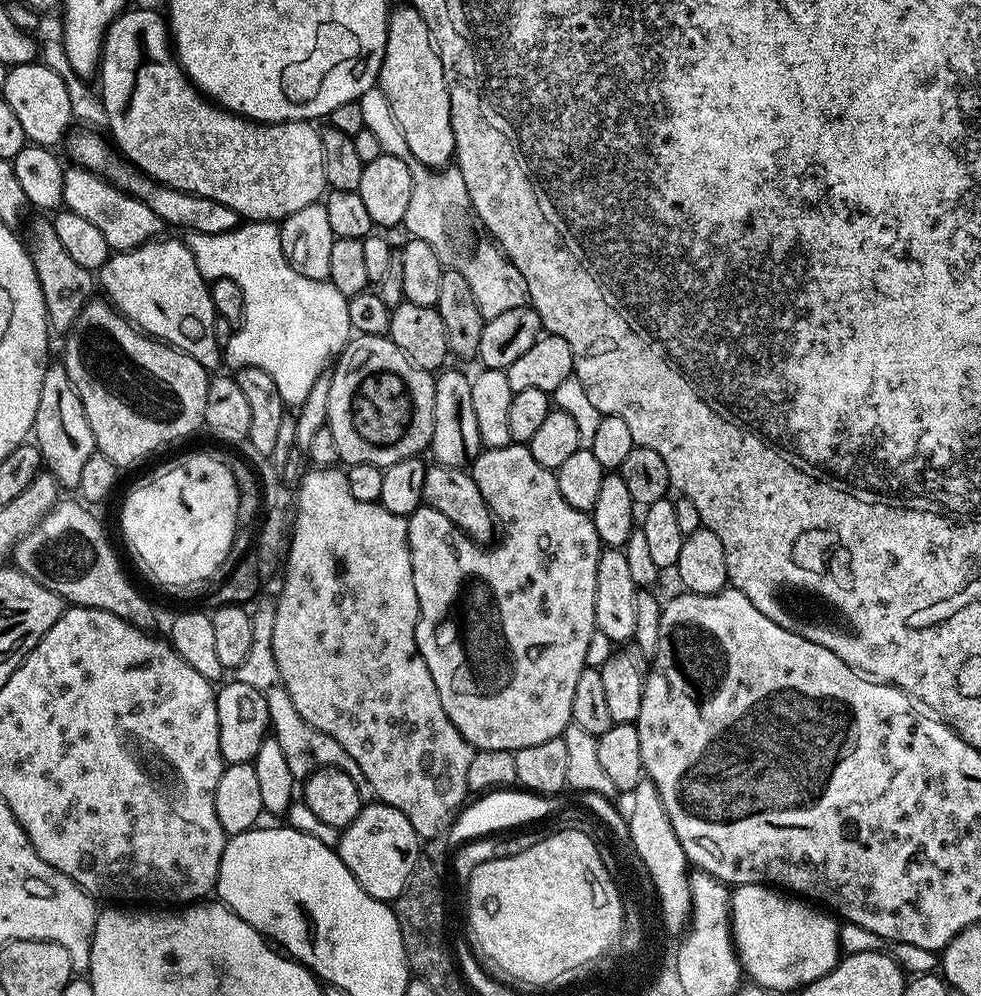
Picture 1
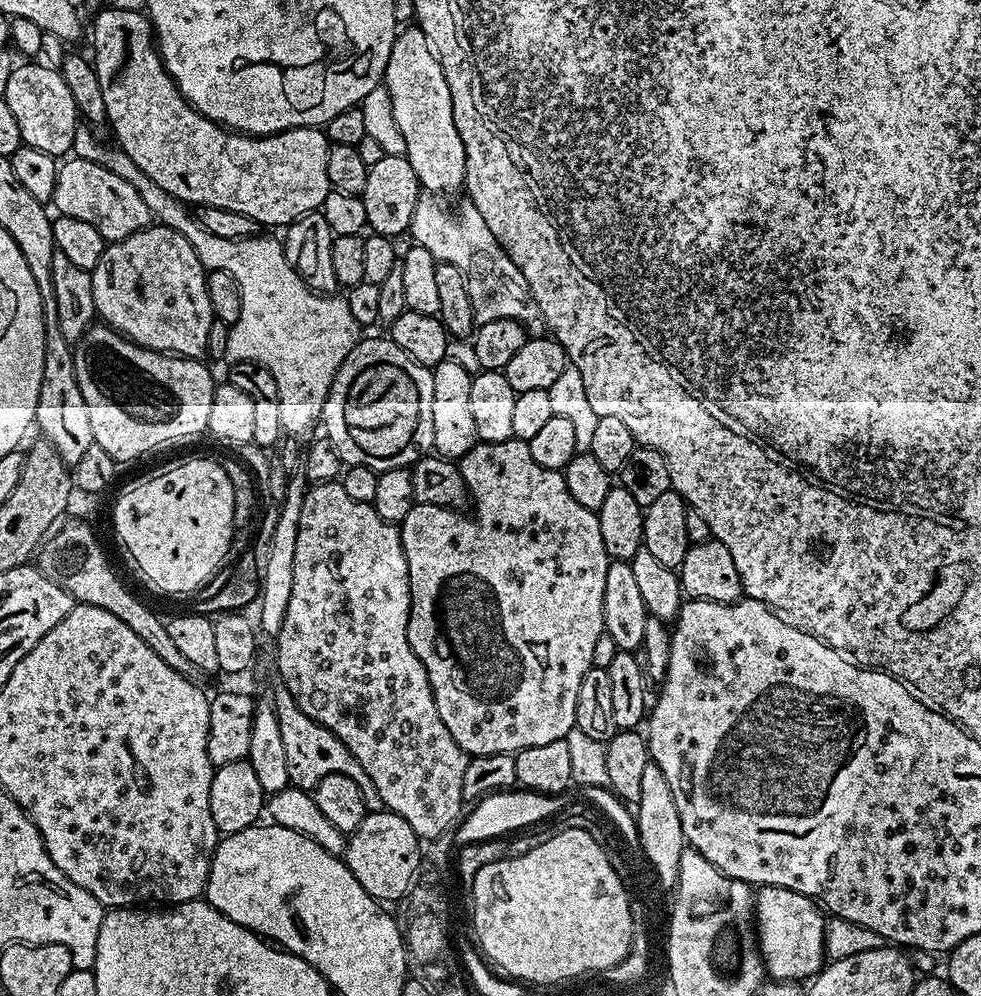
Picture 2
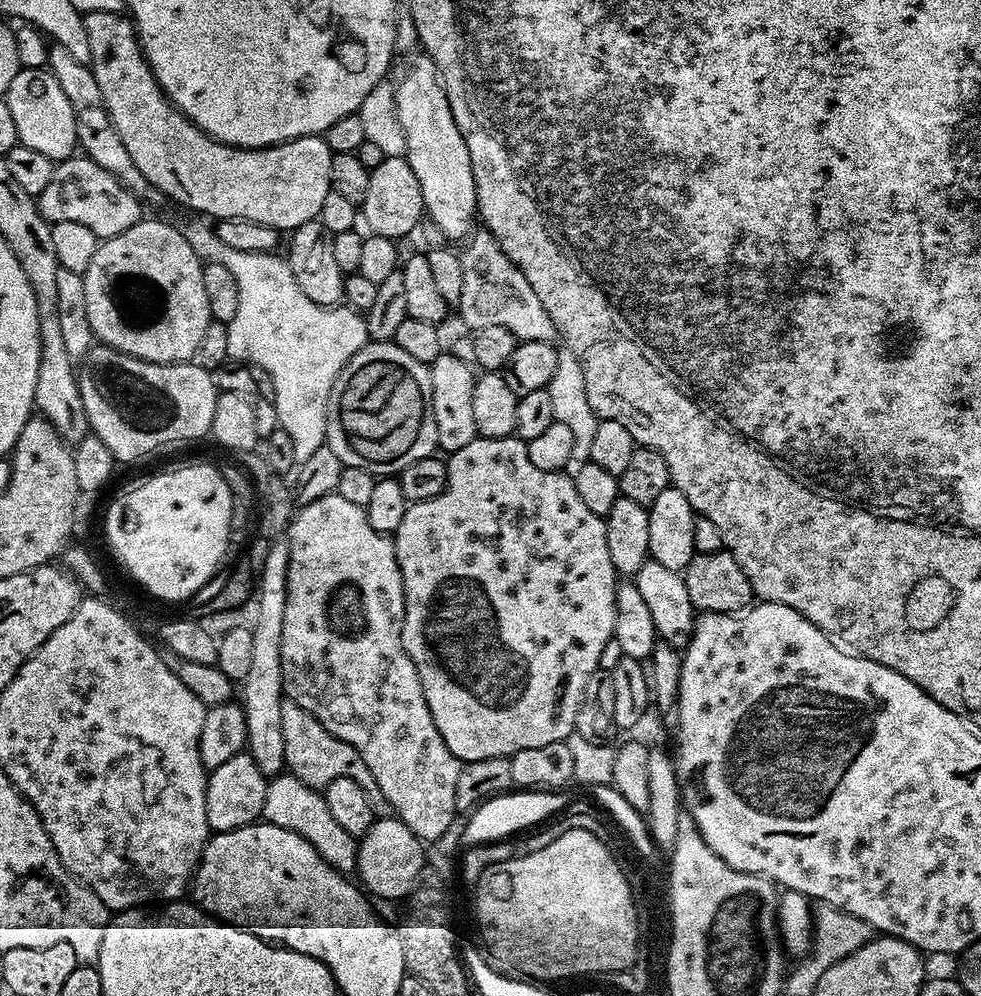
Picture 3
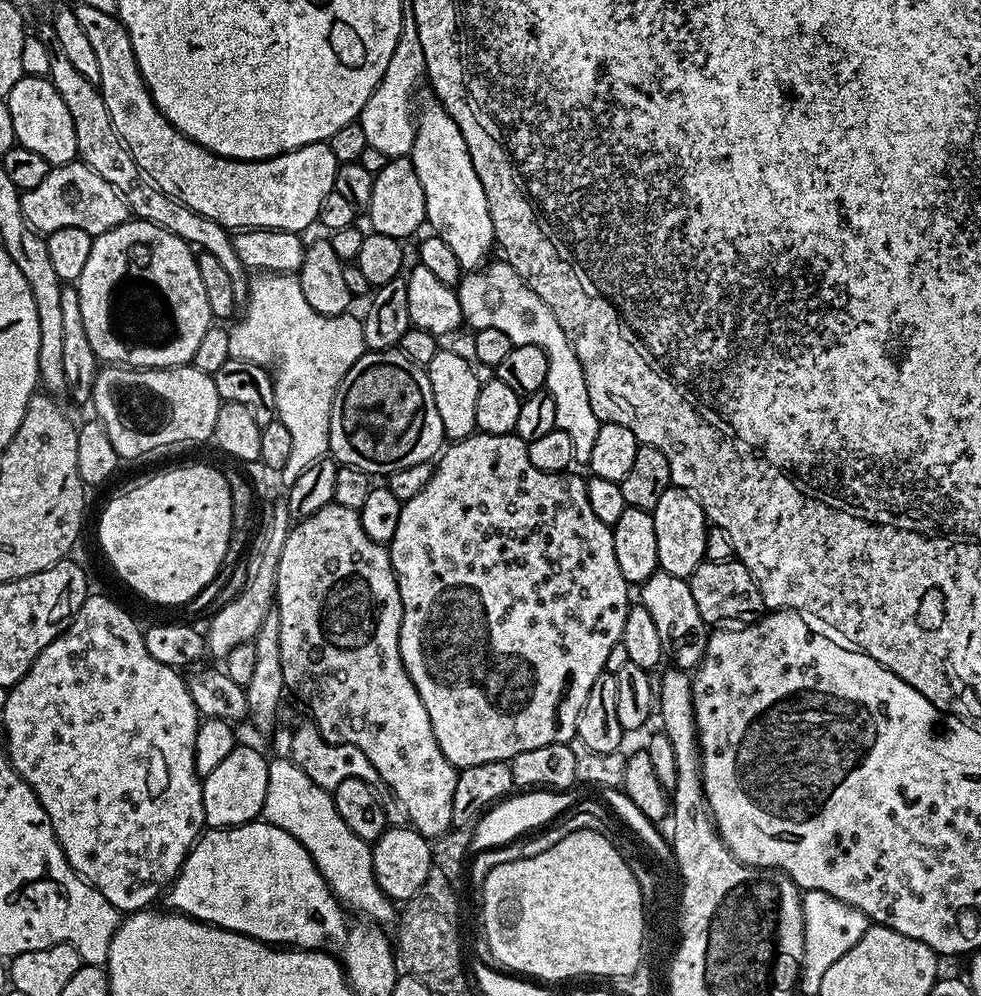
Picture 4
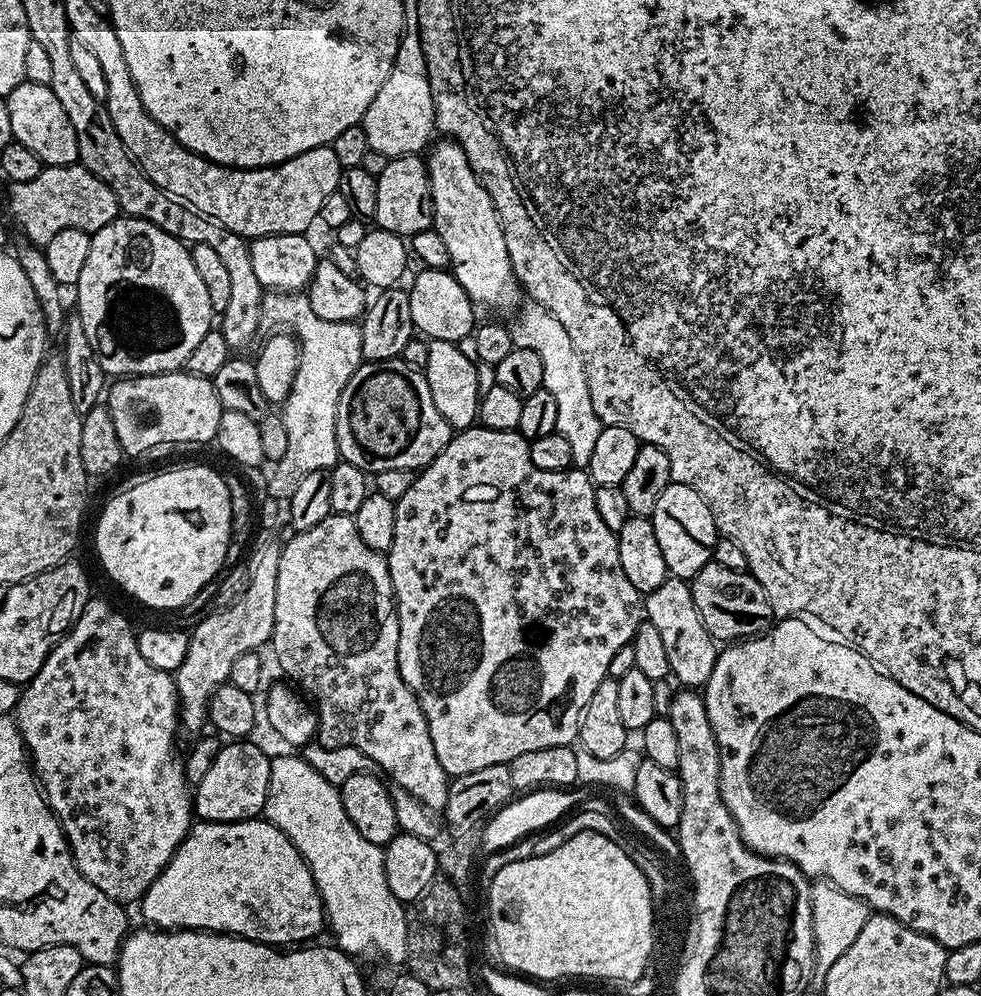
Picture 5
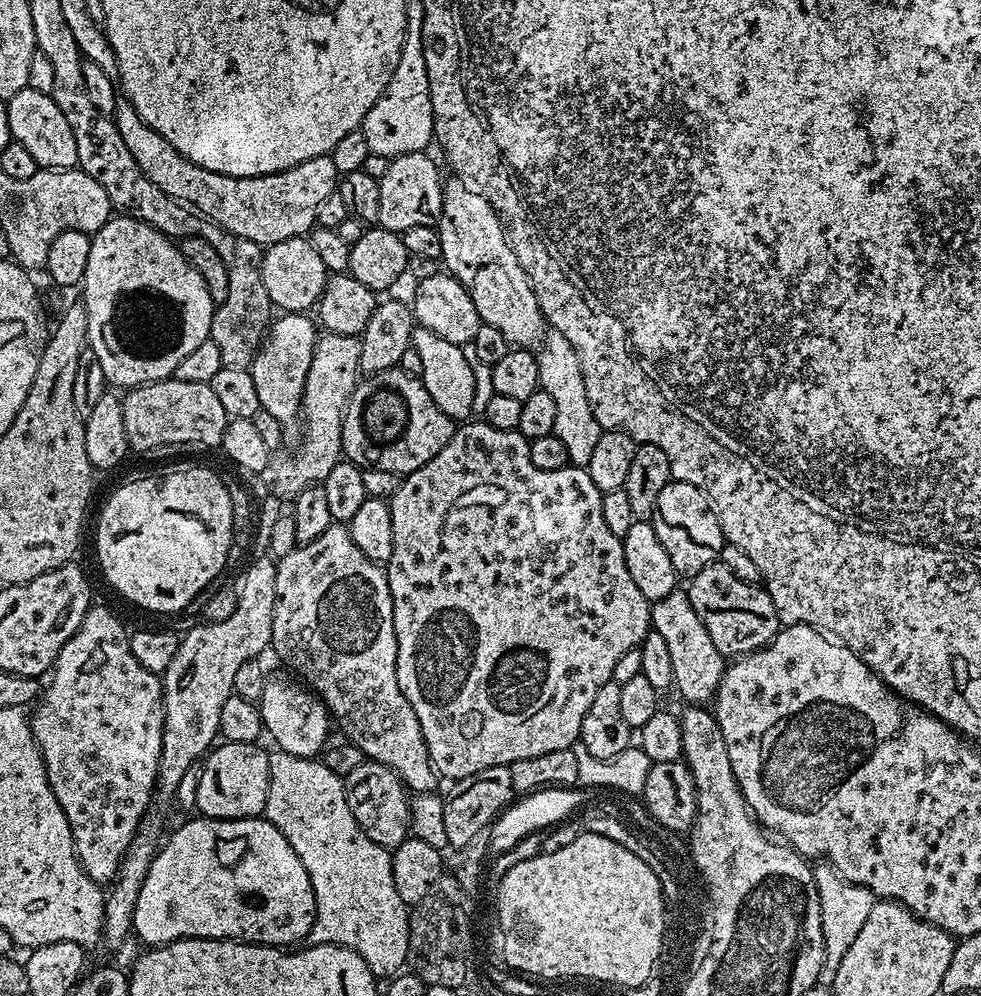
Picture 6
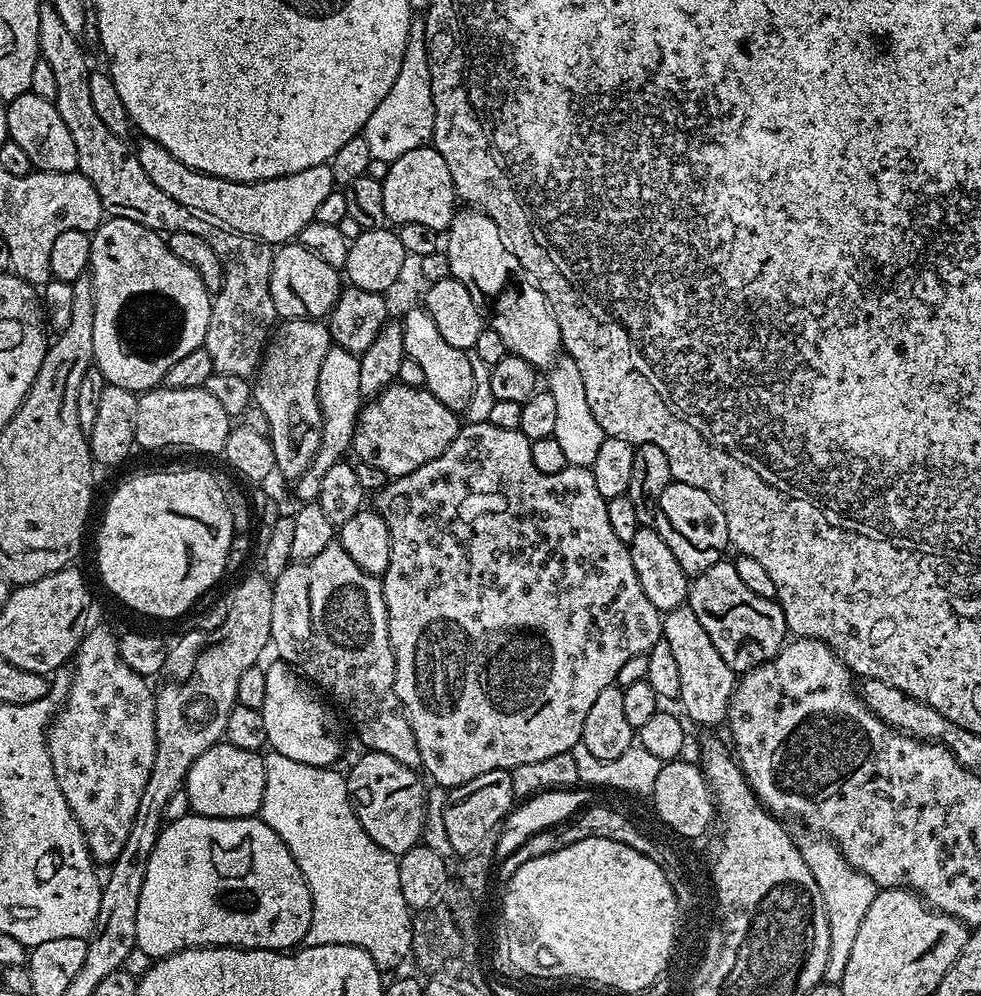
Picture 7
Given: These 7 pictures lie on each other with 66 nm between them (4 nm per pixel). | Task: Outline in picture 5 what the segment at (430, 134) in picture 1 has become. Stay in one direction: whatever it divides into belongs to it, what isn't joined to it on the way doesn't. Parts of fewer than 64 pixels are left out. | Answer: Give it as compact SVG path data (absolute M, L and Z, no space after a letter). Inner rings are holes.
M451 138L440 139L444 140L433 146L432 153L426 156L426 163L432 191L432 222L436 232L442 234L442 242L446 242L446 250L450 254L450 271L466 290L473 305L485 304L496 312L519 309L522 303L522 285L512 269L510 254L506 250L506 238L494 202L488 191L480 185L480 179L474 174L462 146Z

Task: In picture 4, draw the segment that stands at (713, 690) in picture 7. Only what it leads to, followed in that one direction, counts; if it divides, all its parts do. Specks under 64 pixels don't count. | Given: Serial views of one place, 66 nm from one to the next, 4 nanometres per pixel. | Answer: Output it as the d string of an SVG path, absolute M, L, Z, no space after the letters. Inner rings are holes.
M658 570L640 586L639 592L640 602L650 611L650 618L657 627L665 655L670 660L672 658L671 663L675 667L685 670L695 669L705 652L708 628L698 613L698 606L694 603L687 579Z

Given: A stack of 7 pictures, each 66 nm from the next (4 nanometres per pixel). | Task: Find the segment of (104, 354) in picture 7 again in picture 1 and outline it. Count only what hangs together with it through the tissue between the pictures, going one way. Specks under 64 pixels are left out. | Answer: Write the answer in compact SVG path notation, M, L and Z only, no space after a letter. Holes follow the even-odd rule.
M153 238L144 244L130 249L128 252L112 252L103 266L98 269L98 284L104 287L103 295L107 297L113 308L136 325L141 332L172 345L180 352L190 354L204 368L216 370L222 364L222 345L214 334L216 311L212 301L212 289L209 281L198 270L194 262L194 254L190 254L187 243L180 240L164 240Z

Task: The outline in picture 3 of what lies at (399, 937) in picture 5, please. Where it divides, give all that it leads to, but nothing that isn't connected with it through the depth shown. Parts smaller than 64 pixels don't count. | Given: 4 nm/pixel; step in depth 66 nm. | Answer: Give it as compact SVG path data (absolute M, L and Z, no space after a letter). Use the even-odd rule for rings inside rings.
M291 774L273 776L268 780L266 802L263 819L279 828L289 828L294 834L306 838L314 850L332 868L341 874L348 874L356 866L357 837L346 834L338 822L334 822L334 814L330 814L330 806L326 806L323 795L317 789L298 782Z

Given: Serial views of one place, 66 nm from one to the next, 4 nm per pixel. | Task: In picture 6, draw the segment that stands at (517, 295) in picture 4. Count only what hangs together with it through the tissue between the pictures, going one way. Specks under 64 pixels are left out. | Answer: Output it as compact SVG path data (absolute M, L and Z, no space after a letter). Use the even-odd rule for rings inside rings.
M552 330L543 337L538 359L540 388L550 394L550 398L554 398L554 434L562 438L562 443L566 445L569 465L587 468L602 429L594 418L594 410L590 410L590 398L586 398L586 382L582 378L578 354L563 334Z

